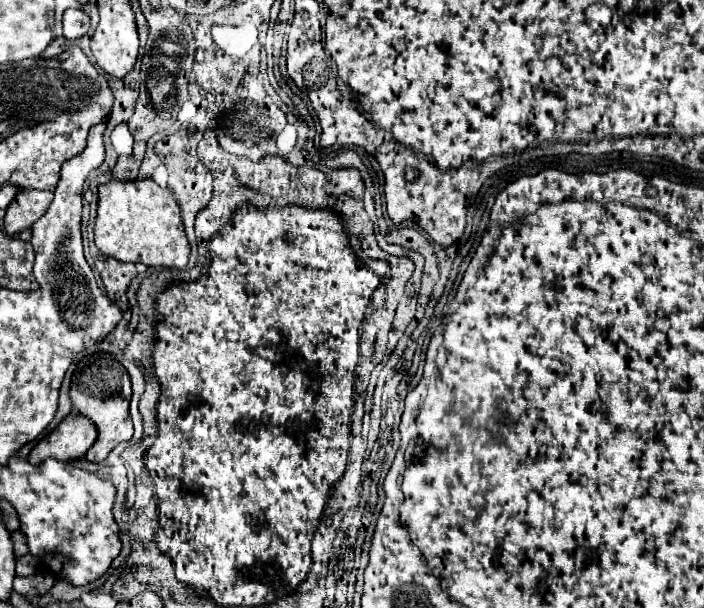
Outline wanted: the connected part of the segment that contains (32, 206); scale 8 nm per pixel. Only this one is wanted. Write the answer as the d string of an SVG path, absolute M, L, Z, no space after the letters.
M20 190L16 198L6 208L4 216L4 228L10 236L20 234L22 230L30 228L44 212L48 210L48 204L52 202L52 192L44 190Z

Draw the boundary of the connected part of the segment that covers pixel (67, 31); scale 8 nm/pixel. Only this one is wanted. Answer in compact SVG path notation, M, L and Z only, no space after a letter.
M68 8L64 12L64 36L68 40L76 40L76 38L82 38L88 30L90 30L90 18L86 12L78 10L78 8Z

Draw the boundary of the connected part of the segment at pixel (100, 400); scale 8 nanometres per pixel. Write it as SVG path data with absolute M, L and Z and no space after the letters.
M88 350L76 364L72 384L70 384L70 398L74 408L90 418L96 428L98 428L98 440L94 446L86 452L86 460L90 462L102 462L114 446L120 442L128 442L132 438L132 420L128 414L128 404L130 404L132 388L130 388L130 376L126 368L120 364L120 360L110 354L108 350Z

